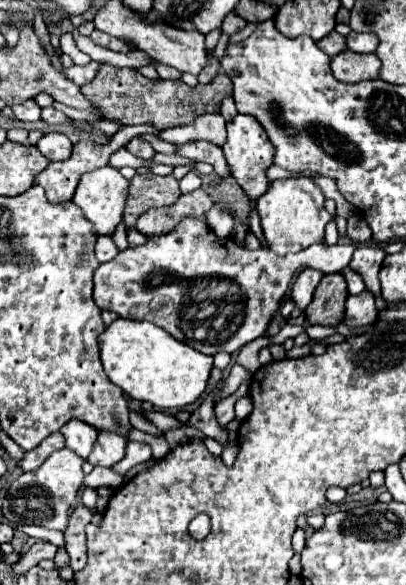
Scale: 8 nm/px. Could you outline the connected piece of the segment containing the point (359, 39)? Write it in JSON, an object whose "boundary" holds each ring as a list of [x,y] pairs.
{"boundary":[[[350,31],[350,35],[346,37],[346,45],[348,45],[348,49],[352,49],[356,53],[374,53],[378,47],[378,37],[374,33]]]}

